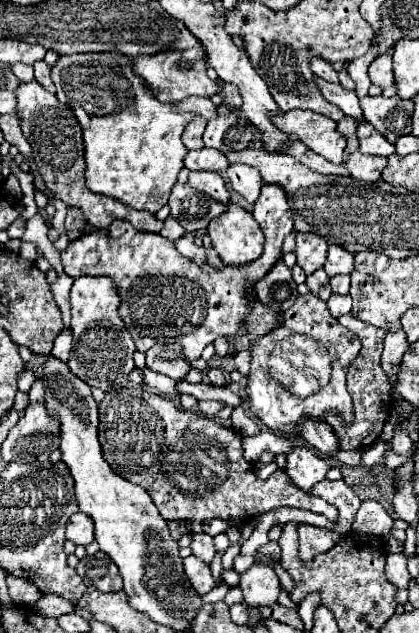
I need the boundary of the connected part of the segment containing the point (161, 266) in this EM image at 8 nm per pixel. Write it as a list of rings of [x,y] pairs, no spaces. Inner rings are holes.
[[[263,185],[261,195],[255,201],[253,217],[265,233],[265,251],[251,265],[241,265],[241,267],[227,267],[225,265],[223,269],[215,269],[215,267],[207,265],[207,269],[203,269],[203,267],[195,265],[193,261],[189,261],[187,257],[183,257],[181,253],[177,253],[177,247],[173,241],[169,241],[157,233],[135,231],[133,225],[129,225],[127,221],[113,221],[111,229],[109,227],[99,229],[99,231],[93,231],[89,235],[83,233],[79,239],[69,243],[65,251],[61,251],[63,273],[67,273],[73,279],[77,279],[81,275],[95,275],[95,277],[107,275],[113,279],[117,293],[119,293],[119,299],[121,299],[121,303],[119,303],[121,319],[125,321],[125,325],[135,341],[135,347],[141,353],[149,351],[157,341],[177,341],[183,347],[185,359],[191,363],[193,359],[201,357],[201,351],[205,349],[205,345],[213,343],[221,335],[233,337],[239,331],[239,321],[247,319],[247,335],[235,343],[235,351],[241,351],[241,349],[247,349],[251,345],[251,341],[255,341],[257,337],[271,331],[279,321],[279,313],[271,311],[269,307],[261,305],[259,301],[255,301],[253,309],[247,311],[245,291],[249,287],[253,287],[255,281],[261,279],[275,265],[275,261],[281,257],[283,239],[293,231],[293,211],[287,203],[285,191],[279,185]]]

